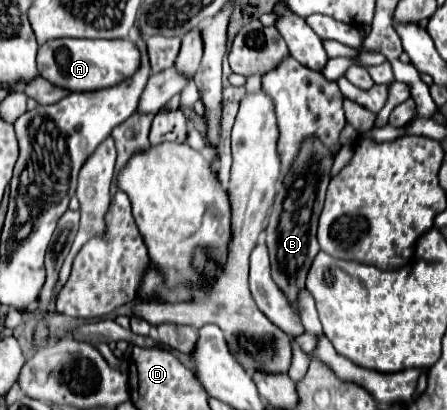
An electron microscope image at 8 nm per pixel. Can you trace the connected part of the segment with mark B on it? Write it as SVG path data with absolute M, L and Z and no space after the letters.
M313 138L307 140L293 168L285 176L281 190L275 196L265 242L271 256L271 276L275 284L285 292L285 296L291 300L291 304L295 304L297 292L305 286L307 270L311 268L313 258L319 252L315 234L317 234L317 220L325 202L325 190L329 184L331 164L333 160L327 154L327 148L319 140L313 140Z

